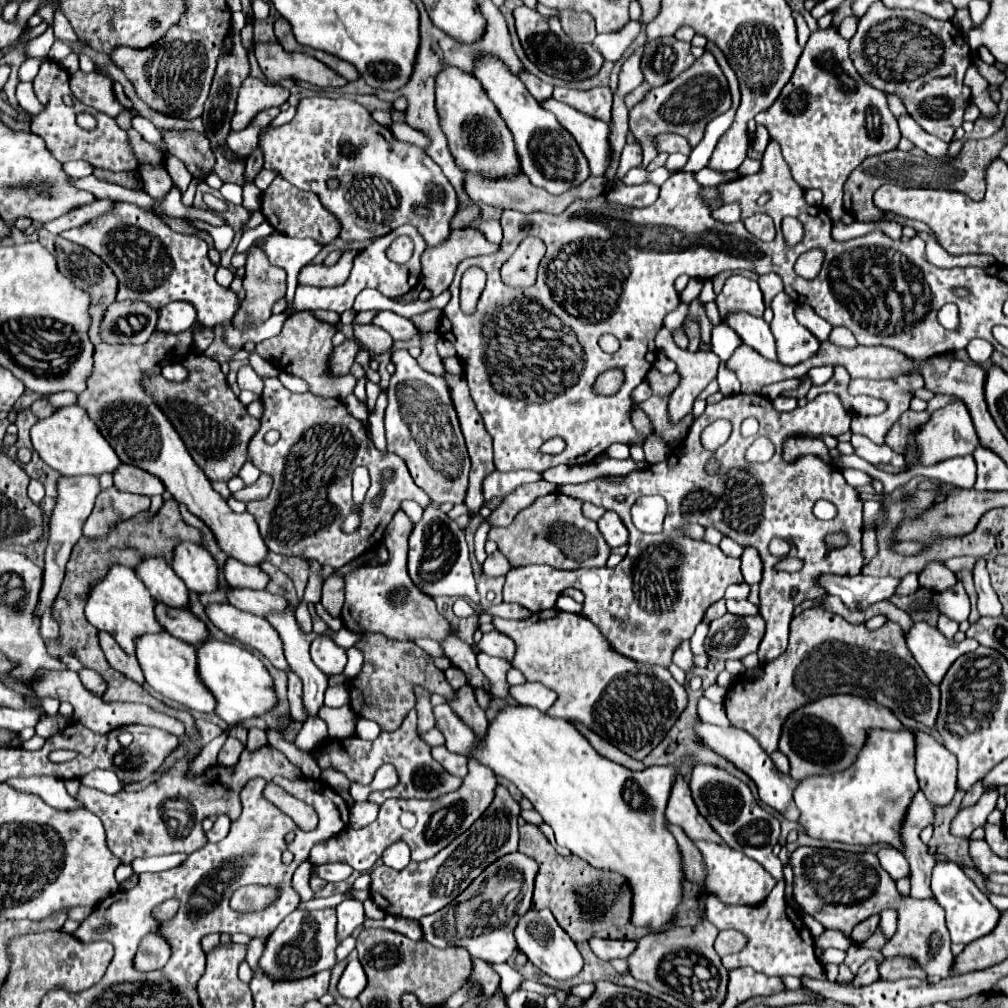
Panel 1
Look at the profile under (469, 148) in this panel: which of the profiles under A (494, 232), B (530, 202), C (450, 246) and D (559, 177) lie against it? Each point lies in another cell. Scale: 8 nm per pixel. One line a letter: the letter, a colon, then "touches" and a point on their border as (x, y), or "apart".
A: apart
B: touches (505, 176)
C: apart
D: touches (502, 119)

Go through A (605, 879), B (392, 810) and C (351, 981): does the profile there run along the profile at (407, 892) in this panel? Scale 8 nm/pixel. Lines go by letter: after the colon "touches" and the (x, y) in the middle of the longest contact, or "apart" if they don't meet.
A: touches (519, 838)
B: touches (461, 833)
C: apart

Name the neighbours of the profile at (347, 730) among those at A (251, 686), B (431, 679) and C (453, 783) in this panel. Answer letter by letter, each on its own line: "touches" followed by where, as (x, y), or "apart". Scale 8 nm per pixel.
A: apart
B: touches (353, 710)
C: touches (341, 737)

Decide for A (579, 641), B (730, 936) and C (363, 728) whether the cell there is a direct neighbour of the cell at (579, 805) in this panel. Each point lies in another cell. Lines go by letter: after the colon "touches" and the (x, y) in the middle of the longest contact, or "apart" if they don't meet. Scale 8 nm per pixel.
A: touches (558, 717)
B: apart
C: apart

